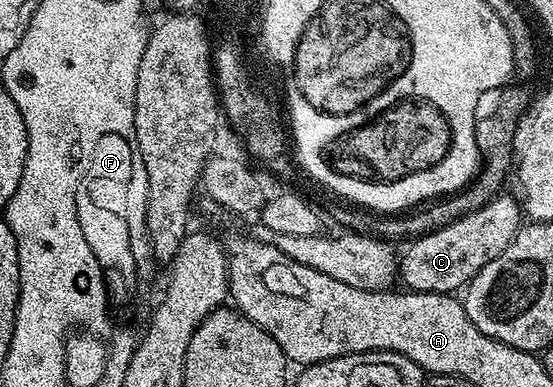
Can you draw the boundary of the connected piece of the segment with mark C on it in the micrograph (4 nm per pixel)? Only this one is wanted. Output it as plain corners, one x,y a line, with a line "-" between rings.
501,194
499,196
495,196
492,201
489,202
486,206
482,206
482,210
474,210
474,214
466,214
463,216
461,220
455,220
454,222
450,222
450,226
442,226
442,230
432,231
430,235
424,235
413,239
409,244
411,244
408,250
401,256
398,260
398,274
400,280
403,280
405,284
403,284
409,291
416,292
443,292
445,294
453,293
457,291
456,288
465,287
473,277
480,272
482,266
488,265
490,262
494,260
494,258
498,257
502,254
503,250
506,250
506,247
509,246
510,242
516,236
517,232
520,231
522,227
522,209
520,206
519,199
515,195
507,196
507,194

